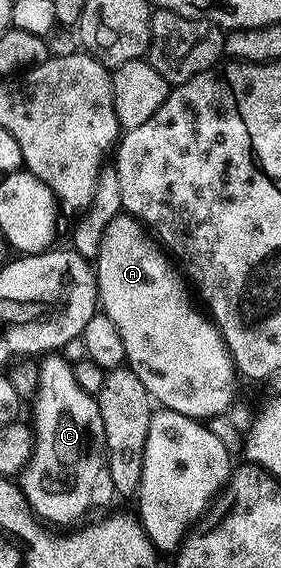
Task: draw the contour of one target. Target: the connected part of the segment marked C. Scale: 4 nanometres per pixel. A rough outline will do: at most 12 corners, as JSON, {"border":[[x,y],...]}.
{"border":[[45,354],[30,505],[81,516],[107,468],[96,395]]}

